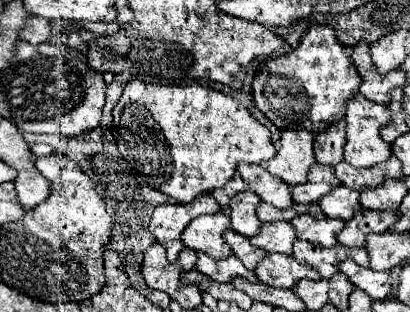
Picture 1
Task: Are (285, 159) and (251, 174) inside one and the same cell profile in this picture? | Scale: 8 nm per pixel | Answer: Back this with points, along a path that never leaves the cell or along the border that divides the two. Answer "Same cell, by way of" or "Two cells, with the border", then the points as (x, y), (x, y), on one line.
Two cells, with the border (264, 165), (269, 173), (279, 177), (284, 184), (292, 186)

